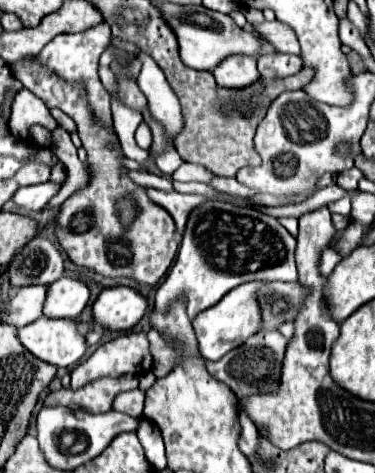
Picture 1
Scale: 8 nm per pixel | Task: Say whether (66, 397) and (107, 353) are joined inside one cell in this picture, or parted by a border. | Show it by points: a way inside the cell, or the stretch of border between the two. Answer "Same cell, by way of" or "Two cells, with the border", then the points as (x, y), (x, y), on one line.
Two cells, with the border (70, 387), (71, 390), (78, 390), (78, 388), (85, 386), (86, 384), (88, 384), (88, 382), (103, 377), (119, 378), (127, 374), (139, 376)

